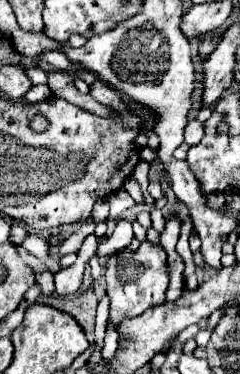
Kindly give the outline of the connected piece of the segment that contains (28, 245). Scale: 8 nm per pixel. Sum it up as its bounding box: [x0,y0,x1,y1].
[22,233,60,273]

